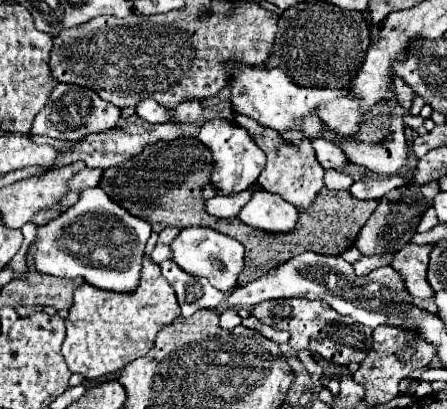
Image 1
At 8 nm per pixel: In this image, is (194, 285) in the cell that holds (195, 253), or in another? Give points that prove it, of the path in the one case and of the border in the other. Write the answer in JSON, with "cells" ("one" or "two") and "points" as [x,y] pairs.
{"cells":"two","points":[[172,259],[173,262],[176,262],[176,265],[179,265],[189,274],[207,278],[217,290],[227,294]]}

